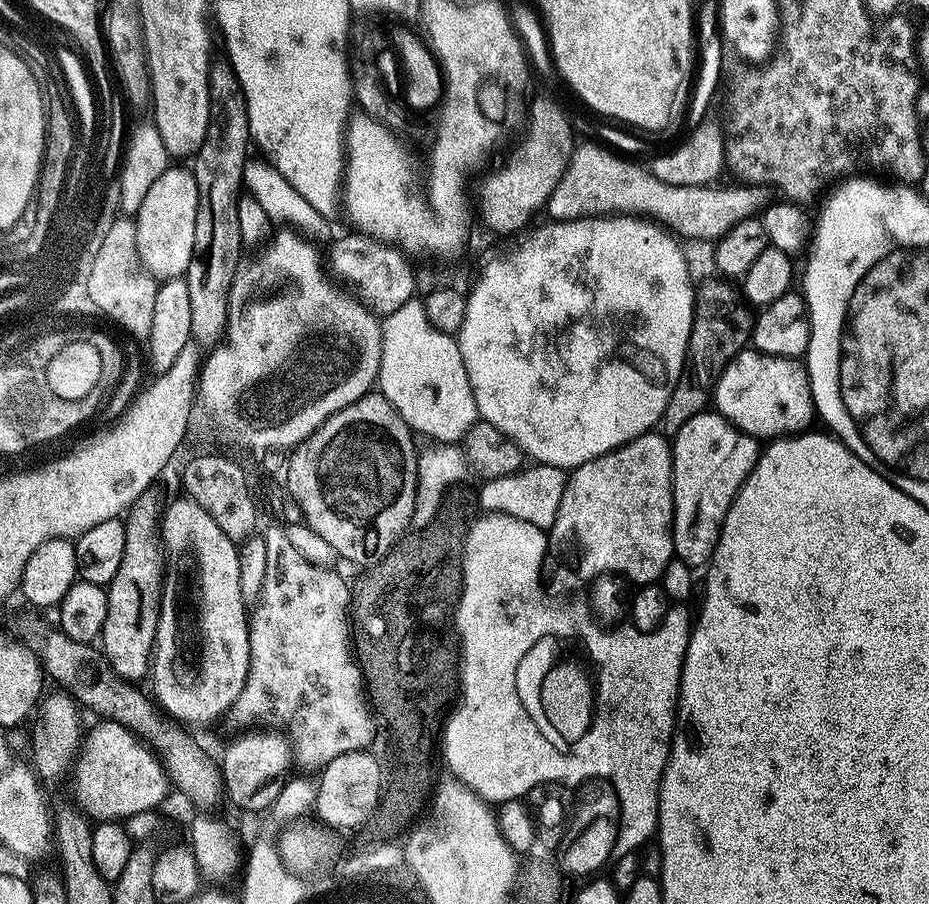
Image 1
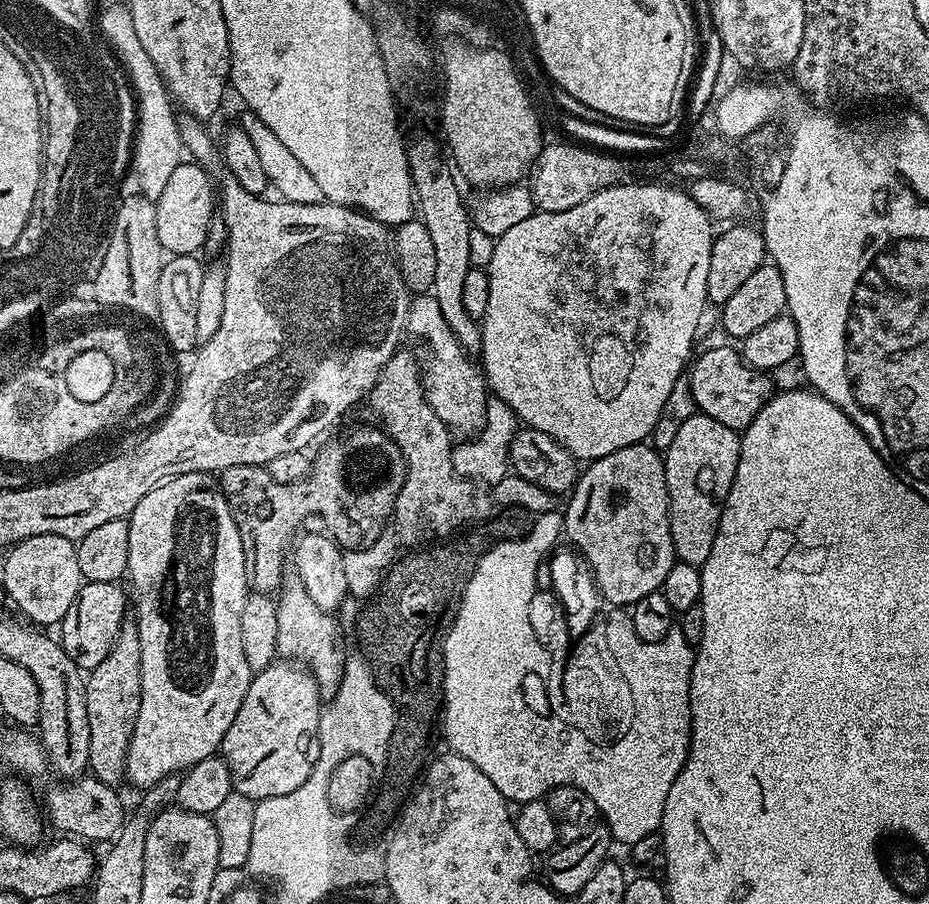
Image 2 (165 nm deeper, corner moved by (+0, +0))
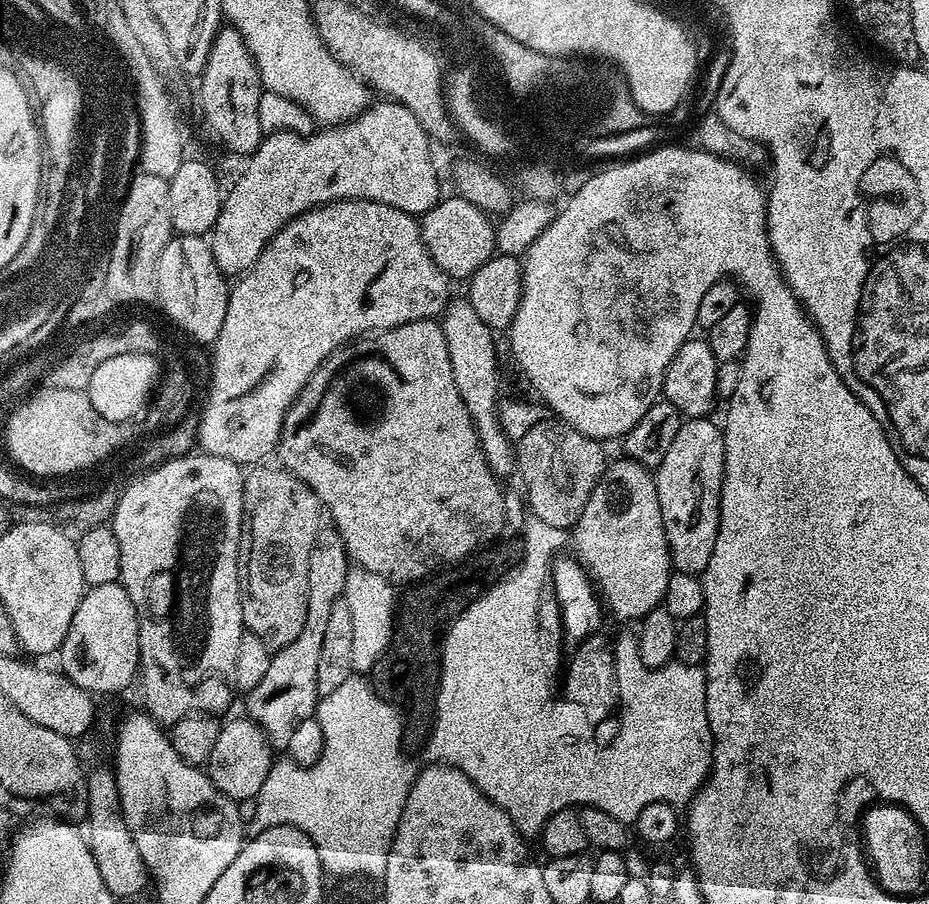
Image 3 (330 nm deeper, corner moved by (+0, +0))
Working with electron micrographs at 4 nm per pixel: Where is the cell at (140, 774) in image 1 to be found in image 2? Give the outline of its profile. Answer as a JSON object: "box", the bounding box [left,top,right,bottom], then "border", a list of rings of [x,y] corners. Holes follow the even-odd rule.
{"box":[124,472,254,790],"border":[[[207,472],[175,476],[174,479],[167,480],[154,490],[150,490],[140,499],[138,506],[134,506],[132,515],[127,517],[127,522],[130,530],[130,554],[126,580],[132,583],[130,604],[131,607],[132,604],[136,607],[134,619],[138,626],[138,642],[142,644],[142,690],[140,691],[140,709],[138,718],[134,722],[134,734],[130,738],[124,771],[127,783],[132,783],[137,790],[143,790],[152,788],[162,778],[183,773],[192,765],[219,753],[226,730],[230,730],[230,722],[234,722],[234,714],[238,714],[238,706],[242,706],[242,698],[246,698],[246,690],[254,675],[246,662],[246,654],[242,654],[242,633],[238,626],[238,618],[242,614],[242,602],[246,602],[250,591],[250,581],[248,566],[244,563],[242,538],[238,534],[238,526],[230,514],[230,506],[226,498],[220,492],[219,483]],[[158,596],[166,596],[166,608],[162,610],[162,620],[160,620]]]}

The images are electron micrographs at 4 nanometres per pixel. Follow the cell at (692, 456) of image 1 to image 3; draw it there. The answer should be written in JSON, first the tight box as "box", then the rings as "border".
{"box":[654,418,725,576],"border":[[[688,418],[683,421],[674,434],[674,442],[670,442],[670,450],[666,450],[666,458],[654,469],[656,489],[658,490],[658,506],[662,506],[662,526],[668,539],[668,553],[672,555],[672,567],[675,571],[685,572],[691,576],[700,576],[706,570],[706,562],[710,562],[710,554],[714,550],[714,538],[718,534],[720,521],[720,491],[724,477],[725,433],[715,424],[712,418]]]}

